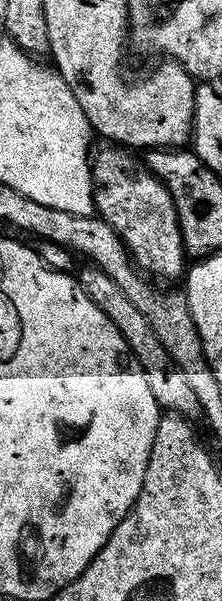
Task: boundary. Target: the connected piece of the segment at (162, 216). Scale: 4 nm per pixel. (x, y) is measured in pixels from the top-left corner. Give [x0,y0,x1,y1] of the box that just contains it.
[90,145,186,279]

